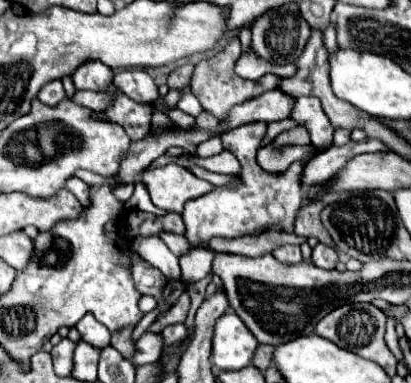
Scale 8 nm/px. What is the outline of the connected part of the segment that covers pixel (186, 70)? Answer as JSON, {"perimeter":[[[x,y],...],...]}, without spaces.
{"perimeter":[[[193,64],[179,66],[179,68],[175,68],[175,70],[169,74],[167,86],[173,88],[173,90],[183,90],[183,88],[189,84],[191,76],[193,76]]]}

